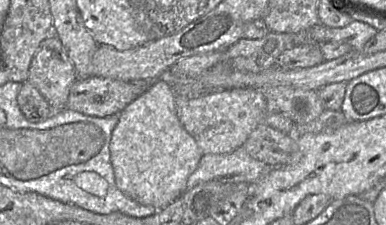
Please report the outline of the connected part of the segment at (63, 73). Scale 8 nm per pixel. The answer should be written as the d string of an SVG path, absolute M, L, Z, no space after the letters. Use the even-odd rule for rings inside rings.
M51 34L32 59L28 80L49 102L53 112L66 109L69 92L78 79L60 39Z

